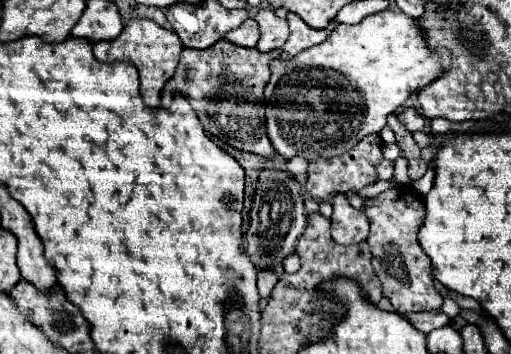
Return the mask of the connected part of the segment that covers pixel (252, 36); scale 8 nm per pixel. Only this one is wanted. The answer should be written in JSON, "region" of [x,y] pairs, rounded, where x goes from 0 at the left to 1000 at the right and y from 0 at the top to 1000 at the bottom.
{"region":[[[481,54],[466,82],[450,88],[438,110],[458,127],[470,127],[470,133],[497,133],[505,121],[505,105],[509,105],[509,88],[505,88],[501,59]]]}

